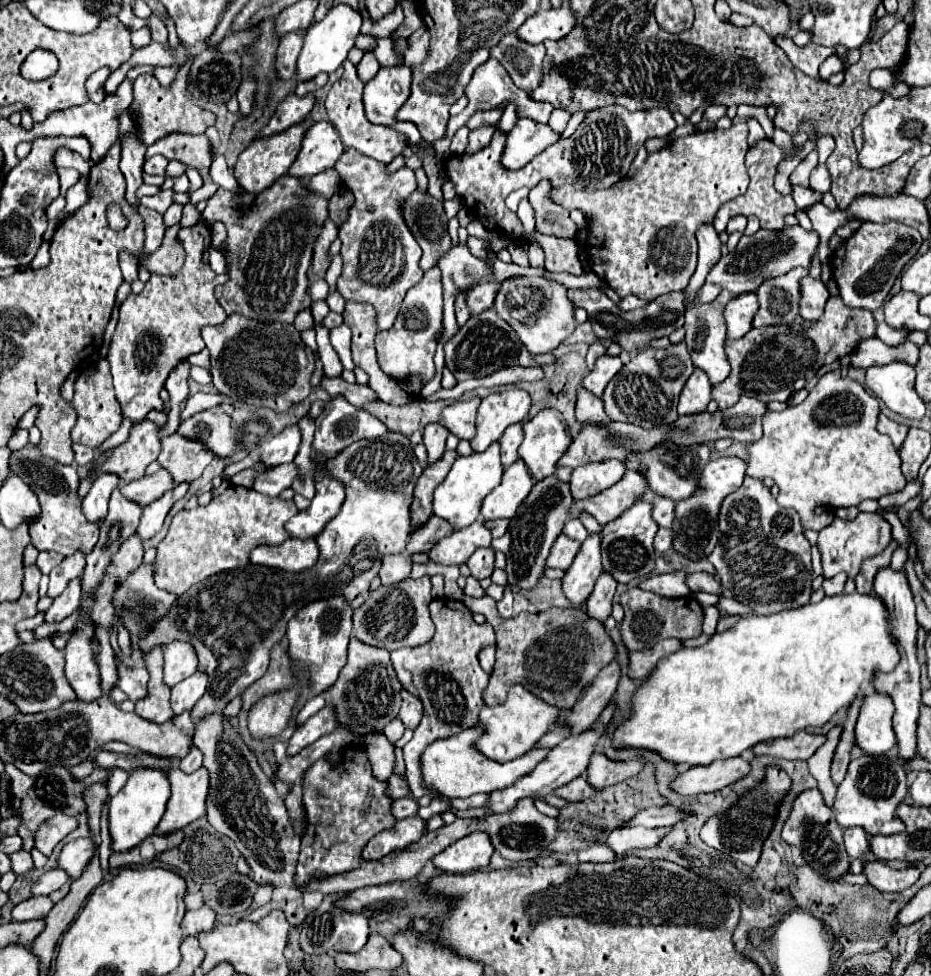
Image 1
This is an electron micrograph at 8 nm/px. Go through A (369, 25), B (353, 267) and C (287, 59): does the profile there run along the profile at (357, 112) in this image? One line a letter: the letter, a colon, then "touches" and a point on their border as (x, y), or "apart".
A: apart
B: touches (368, 155)
C: apart

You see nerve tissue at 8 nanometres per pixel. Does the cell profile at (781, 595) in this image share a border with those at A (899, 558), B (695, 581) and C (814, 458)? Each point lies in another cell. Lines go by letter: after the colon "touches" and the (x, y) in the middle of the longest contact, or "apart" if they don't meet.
A: apart
B: touches (719, 583)
C: touches (793, 509)

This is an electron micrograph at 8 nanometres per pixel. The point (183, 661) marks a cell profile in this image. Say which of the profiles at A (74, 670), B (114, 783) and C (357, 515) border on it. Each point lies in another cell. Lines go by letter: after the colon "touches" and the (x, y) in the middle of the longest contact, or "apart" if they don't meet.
A: apart
B: apart
C: touches (191, 645)

